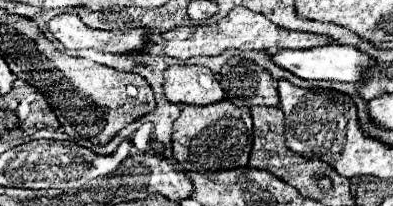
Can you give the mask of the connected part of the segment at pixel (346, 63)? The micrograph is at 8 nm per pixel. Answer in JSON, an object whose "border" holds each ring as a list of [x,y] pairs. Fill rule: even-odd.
{"border":[[[323,45],[323,47],[299,49],[299,51],[287,49],[287,51],[277,51],[271,59],[281,69],[287,69],[301,79],[311,79],[311,81],[353,81],[355,83],[363,77],[365,69],[375,65],[371,57],[357,51],[355,47],[345,47],[345,45]]]}

